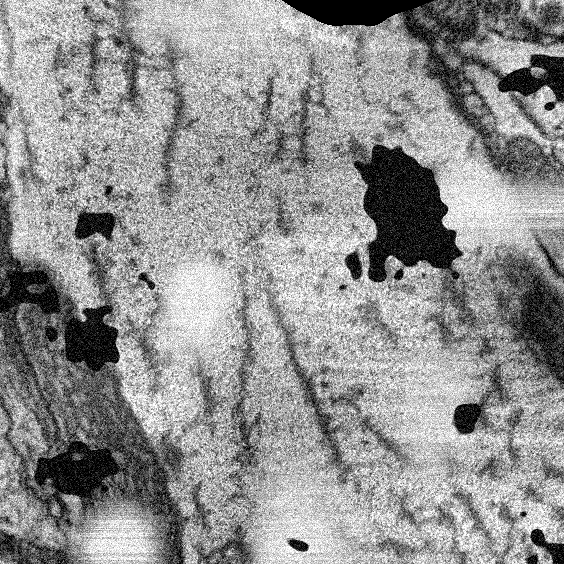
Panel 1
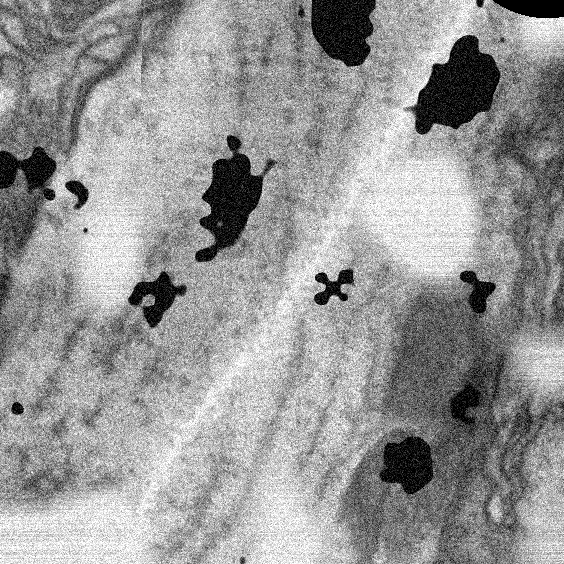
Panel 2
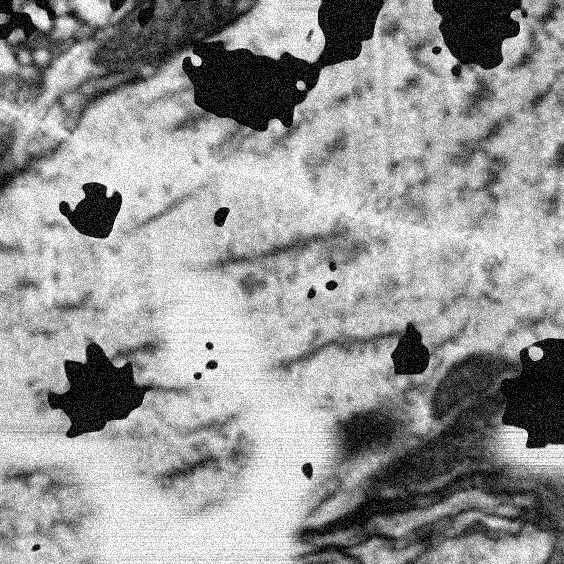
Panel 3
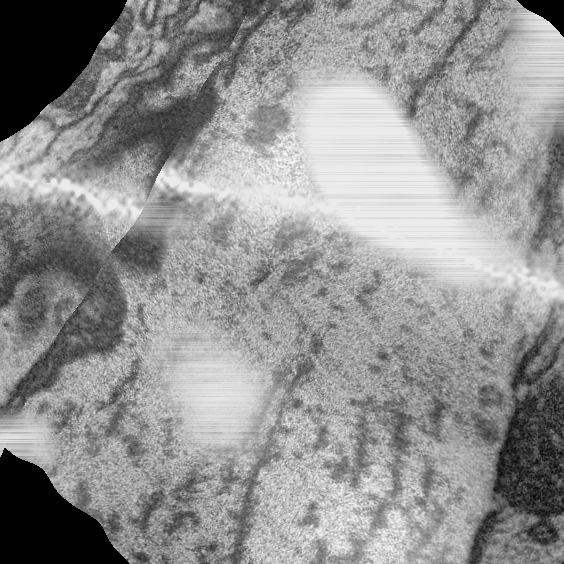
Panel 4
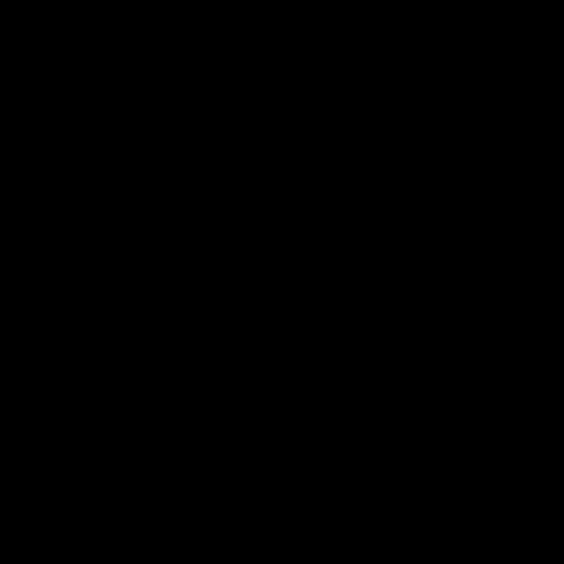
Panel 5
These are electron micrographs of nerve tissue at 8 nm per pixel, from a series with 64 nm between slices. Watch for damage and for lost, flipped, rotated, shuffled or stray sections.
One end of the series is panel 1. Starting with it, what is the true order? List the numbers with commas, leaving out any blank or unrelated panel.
1, 3, 2, 4

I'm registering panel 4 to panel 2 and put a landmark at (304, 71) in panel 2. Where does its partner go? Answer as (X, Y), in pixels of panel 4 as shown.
(441, 95)

